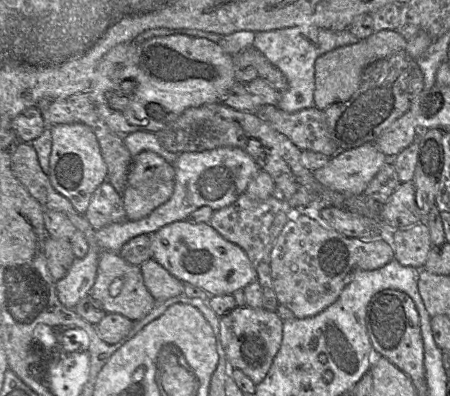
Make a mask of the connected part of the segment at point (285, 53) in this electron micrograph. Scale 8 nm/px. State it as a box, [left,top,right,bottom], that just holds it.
[253,26,360,113]

